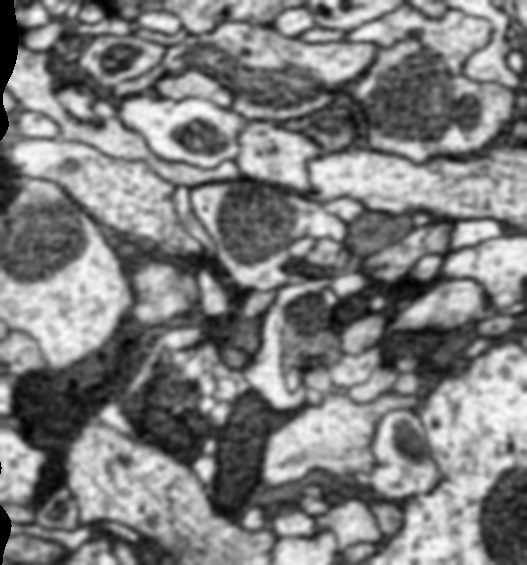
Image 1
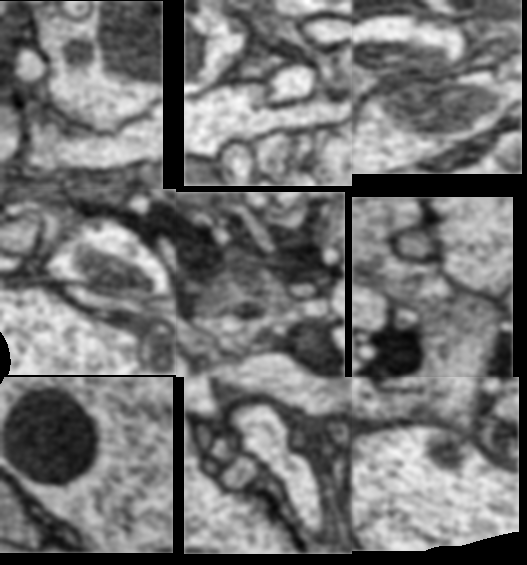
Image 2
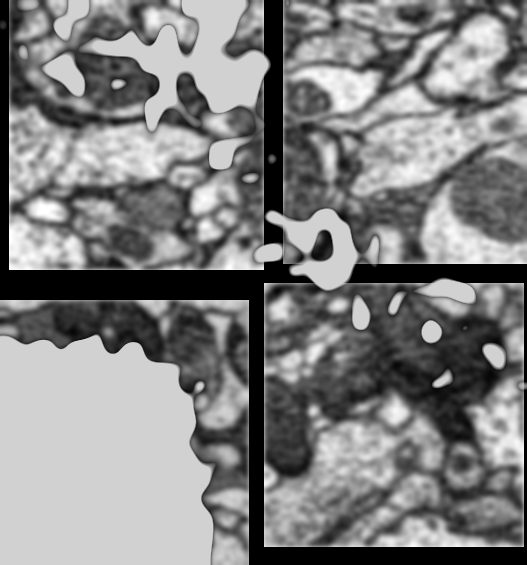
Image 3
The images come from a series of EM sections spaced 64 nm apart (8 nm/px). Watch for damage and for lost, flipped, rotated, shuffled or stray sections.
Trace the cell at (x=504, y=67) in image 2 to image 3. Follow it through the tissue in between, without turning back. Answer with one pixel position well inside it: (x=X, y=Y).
(x=526, y=77)

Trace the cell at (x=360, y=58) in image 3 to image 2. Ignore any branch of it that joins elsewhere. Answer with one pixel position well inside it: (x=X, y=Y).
(x=324, y=31)

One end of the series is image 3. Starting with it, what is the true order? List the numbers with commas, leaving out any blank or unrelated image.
3, 1, 2

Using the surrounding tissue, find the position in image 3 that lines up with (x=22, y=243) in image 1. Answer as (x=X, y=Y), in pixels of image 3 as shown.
(x=520, y=201)

